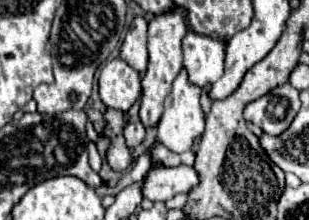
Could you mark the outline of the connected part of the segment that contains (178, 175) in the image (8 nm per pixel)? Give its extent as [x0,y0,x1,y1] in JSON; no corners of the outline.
[144,167,198,201]

